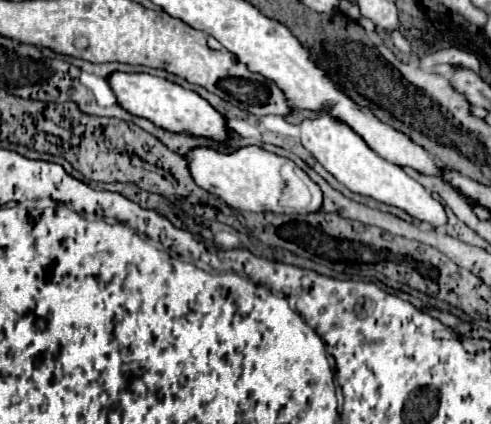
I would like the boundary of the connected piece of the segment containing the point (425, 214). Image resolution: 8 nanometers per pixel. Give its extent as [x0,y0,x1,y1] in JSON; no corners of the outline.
[302,115,448,229]

